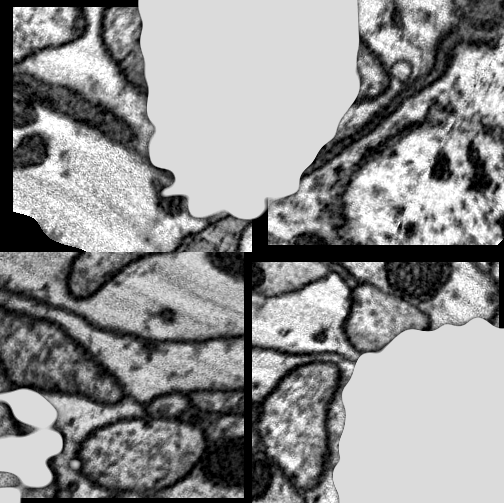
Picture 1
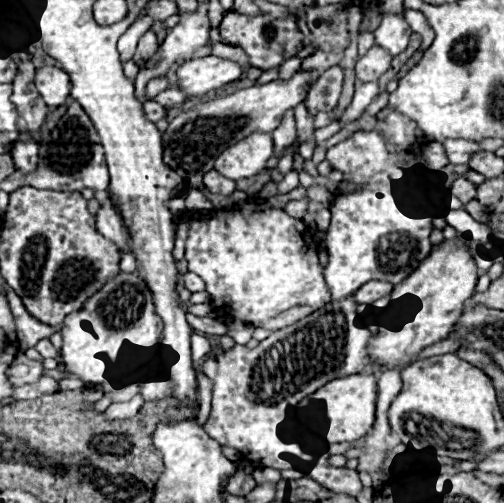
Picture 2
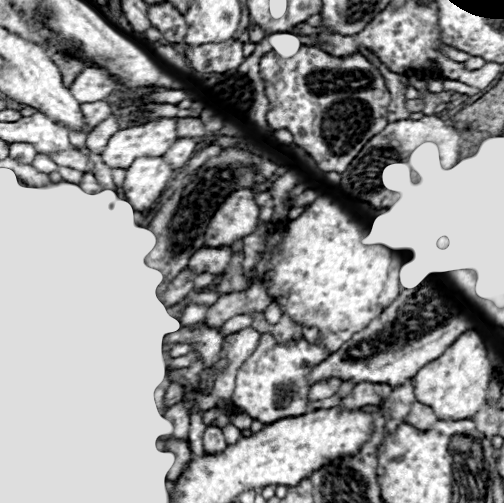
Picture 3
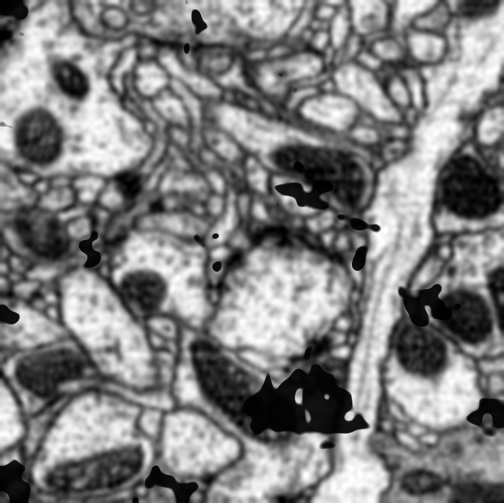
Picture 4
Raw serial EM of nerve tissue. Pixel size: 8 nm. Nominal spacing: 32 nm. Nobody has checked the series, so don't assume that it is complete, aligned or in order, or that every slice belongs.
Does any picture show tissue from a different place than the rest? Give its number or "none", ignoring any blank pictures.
1

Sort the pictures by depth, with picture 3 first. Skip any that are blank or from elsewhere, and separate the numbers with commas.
3, 4, 2

